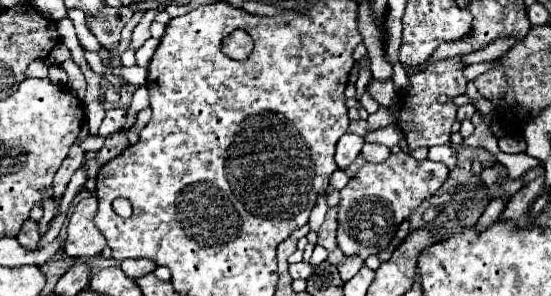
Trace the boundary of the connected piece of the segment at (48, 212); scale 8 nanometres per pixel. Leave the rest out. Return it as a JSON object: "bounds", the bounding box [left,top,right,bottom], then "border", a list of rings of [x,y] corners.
{"bounds":[39,201,54,235],"border":[[[44,201],[46,205],[43,208],[43,217],[39,221],[41,226],[41,235],[44,235],[49,229],[49,222],[54,217],[54,201]]]}

